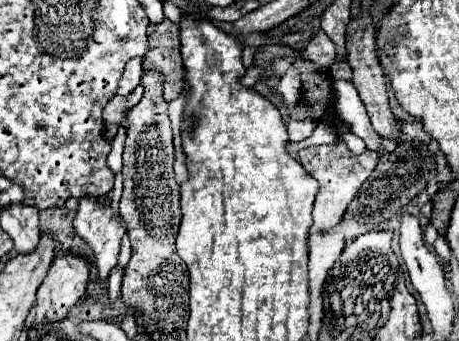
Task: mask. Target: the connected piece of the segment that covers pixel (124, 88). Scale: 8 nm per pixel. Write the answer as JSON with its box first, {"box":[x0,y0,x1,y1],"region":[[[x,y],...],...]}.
{"box":[117,59,143,95],"region":[[[131,59],[127,65],[125,65],[125,71],[119,79],[119,85],[117,85],[117,95],[131,95],[133,89],[139,85],[141,81],[141,75],[143,75],[143,69],[141,69],[141,59]]]}

